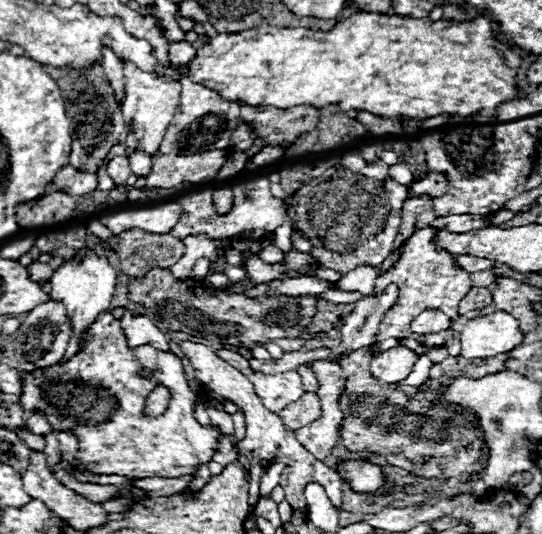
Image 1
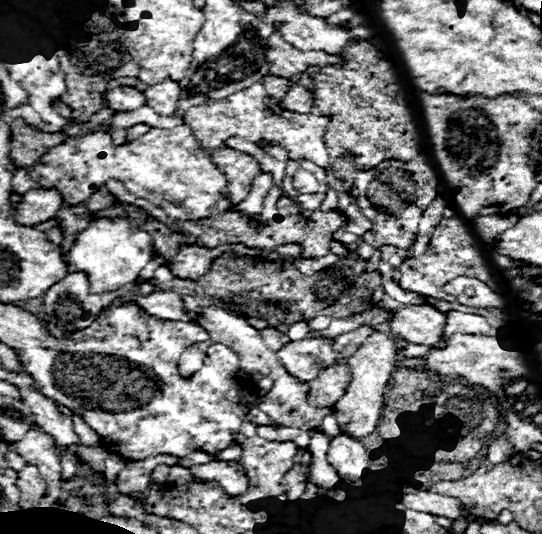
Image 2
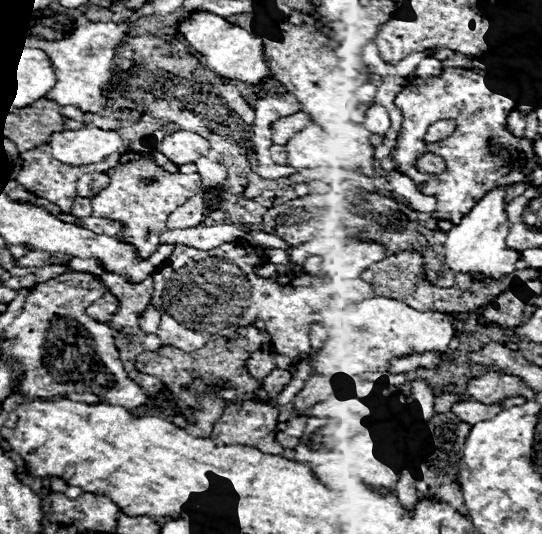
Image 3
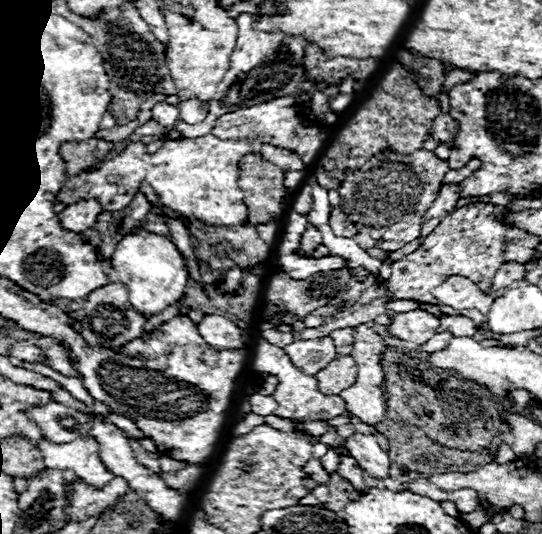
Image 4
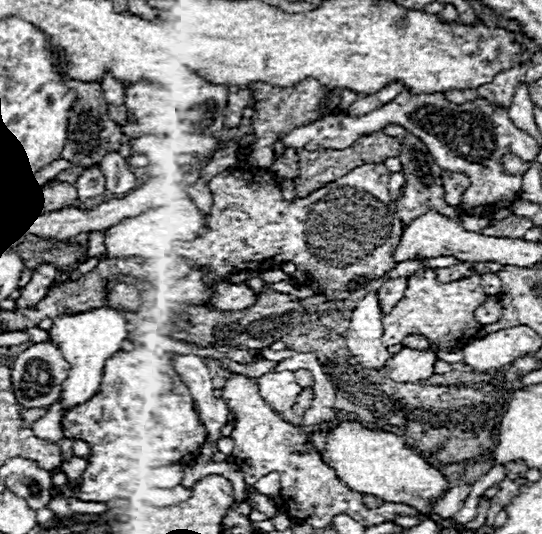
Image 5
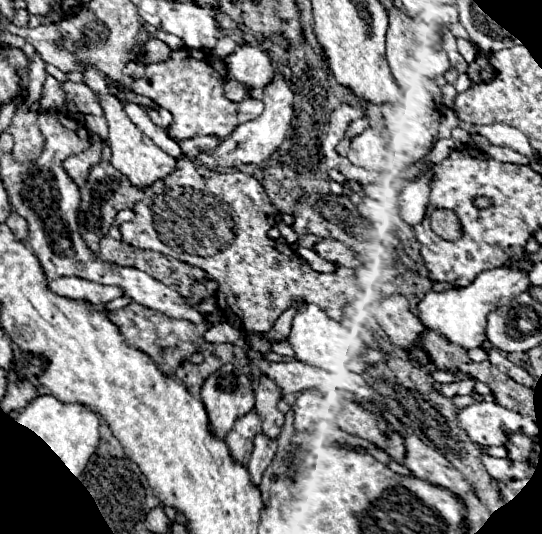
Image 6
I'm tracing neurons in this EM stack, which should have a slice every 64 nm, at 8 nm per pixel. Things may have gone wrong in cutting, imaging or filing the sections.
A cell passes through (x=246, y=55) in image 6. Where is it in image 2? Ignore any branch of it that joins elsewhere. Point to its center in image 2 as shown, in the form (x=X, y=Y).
(x=422, y=325)

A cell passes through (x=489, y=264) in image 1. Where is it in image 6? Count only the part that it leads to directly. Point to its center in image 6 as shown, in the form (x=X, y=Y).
(x=160, y=117)

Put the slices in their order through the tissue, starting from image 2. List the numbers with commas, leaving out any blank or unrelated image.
2, 4, 1, 3, 5, 6

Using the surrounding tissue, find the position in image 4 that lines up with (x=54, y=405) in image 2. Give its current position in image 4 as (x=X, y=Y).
(x=101, y=410)

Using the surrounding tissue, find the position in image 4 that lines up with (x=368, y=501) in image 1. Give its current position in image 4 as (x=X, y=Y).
(x=418, y=459)

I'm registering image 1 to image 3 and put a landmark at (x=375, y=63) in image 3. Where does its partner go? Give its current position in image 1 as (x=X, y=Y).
(x=238, y=468)

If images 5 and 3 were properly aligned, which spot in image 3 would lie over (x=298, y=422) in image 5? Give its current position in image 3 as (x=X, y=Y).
(x=300, y=113)

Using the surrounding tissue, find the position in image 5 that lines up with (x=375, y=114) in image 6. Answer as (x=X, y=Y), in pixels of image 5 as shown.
(x=297, y=419)

